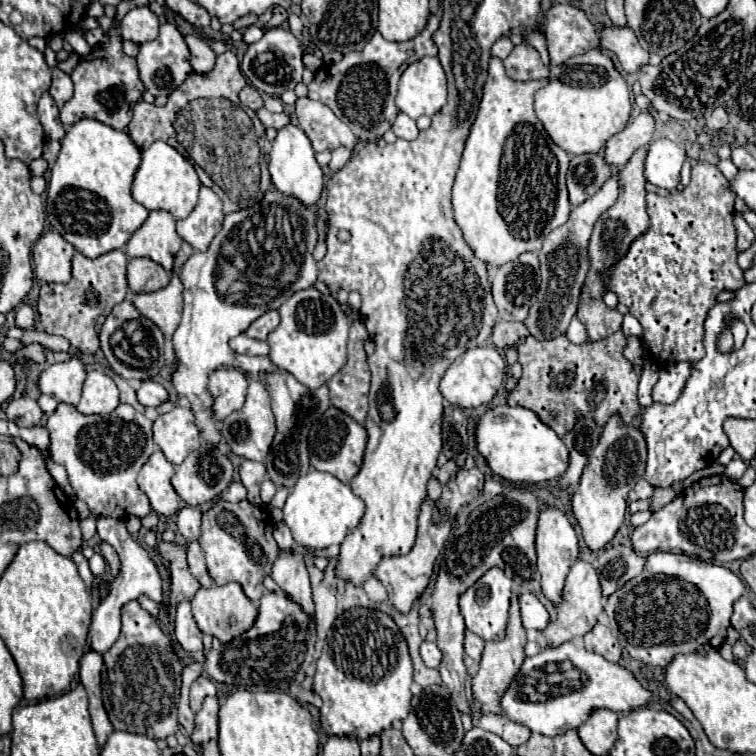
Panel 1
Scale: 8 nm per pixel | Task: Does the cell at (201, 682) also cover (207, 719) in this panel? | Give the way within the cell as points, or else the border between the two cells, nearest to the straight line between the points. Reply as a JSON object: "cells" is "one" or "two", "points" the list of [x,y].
{"cells":"two","points":[[196,713],[199,712],[199,710],[202,708],[204,699],[206,699],[207,696],[217,696]]}

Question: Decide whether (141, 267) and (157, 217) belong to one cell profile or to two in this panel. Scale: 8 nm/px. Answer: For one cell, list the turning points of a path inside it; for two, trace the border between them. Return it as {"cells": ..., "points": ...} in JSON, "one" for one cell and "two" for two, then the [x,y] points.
{"cells":"two","points":[[129,258],[151,258],[157,264],[161,264],[167,272],[172,273]]}

